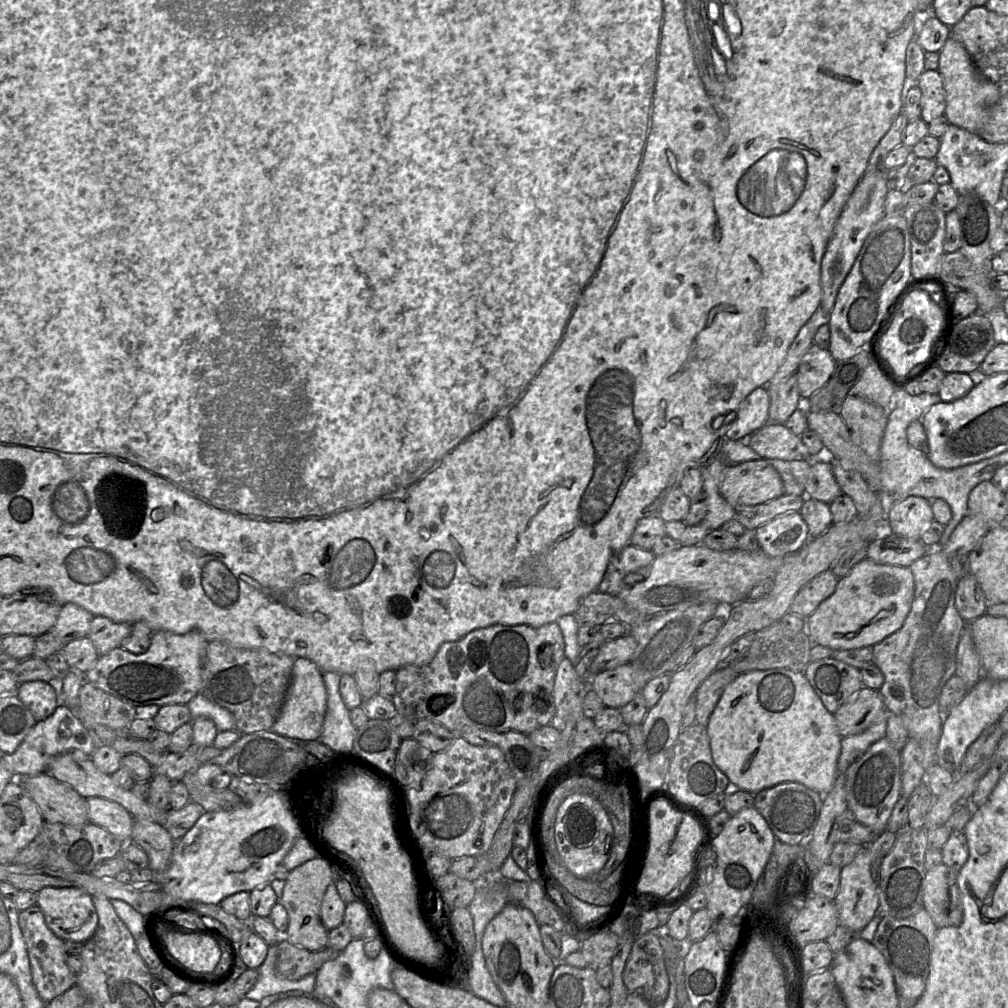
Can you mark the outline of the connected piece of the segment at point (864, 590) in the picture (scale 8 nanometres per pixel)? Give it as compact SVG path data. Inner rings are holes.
M865 558L859 563L857 563L846 576L844 576L843 578L839 578L835 592L830 597L828 597L826 600L824 600L818 606L815 612L807 618L806 632L808 633L813 644L828 647L832 649L833 651L851 650L851 649L868 647L868 646L873 647L874 645L883 641L886 637L898 631L903 626L910 612L913 599L914 599L914 577L909 567L878 564L868 558Z

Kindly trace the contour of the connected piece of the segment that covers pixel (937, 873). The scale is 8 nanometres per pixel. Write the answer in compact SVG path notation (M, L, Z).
M943 863L926 871L923 907L938 929L962 923L963 907L957 877L958 872Z

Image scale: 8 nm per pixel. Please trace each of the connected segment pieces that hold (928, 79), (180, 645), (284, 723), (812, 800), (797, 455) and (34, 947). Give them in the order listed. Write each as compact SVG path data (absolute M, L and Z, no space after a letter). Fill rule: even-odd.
M925 70L918 78L918 86L922 91L922 114L927 124L943 116L946 109L946 92L943 79L938 70Z
M156 631L151 634L151 644L142 654L131 653L117 647L100 656L85 680L104 692L133 707L185 704L199 694L202 687L202 661L209 641L198 632L175 634Z
M295 658L290 685L279 715L270 730L300 740L317 740L322 732L327 709L327 690L323 672L308 658Z
M783 782L754 794L754 807L765 818L778 840L802 845L812 834L822 808L823 796L801 783Z
M767 422L745 441L762 459L785 461L812 459L801 436L793 434L785 424Z
M34 905L20 911L18 923L29 957L32 983L39 997L46 1004L75 986L77 984L77 975L67 965L68 954L64 949L64 941L48 928L39 906Z

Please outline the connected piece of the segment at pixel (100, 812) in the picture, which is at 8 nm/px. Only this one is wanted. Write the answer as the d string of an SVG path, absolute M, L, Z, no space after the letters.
M101 797L86 800L89 822L106 829L125 844L131 840L135 819L124 807Z

